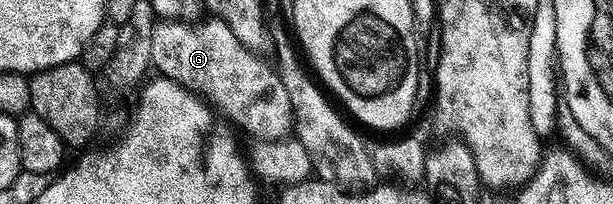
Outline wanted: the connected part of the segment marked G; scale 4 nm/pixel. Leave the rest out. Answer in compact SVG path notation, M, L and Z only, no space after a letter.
M212 19L213 22L207 22L204 26L195 26L199 24L192 24L187 20L159 20L156 21L155 31L153 32L153 48L151 49L151 66L154 67L162 77L171 78L177 84L181 84L186 90L191 91L193 94L199 95L204 102L207 103L208 107L220 110L229 121L235 126L240 126L247 134L252 134L250 137L255 140L262 140L265 142L277 142L286 139L288 135L292 133L295 125L295 110L291 107L291 101L289 100L289 92L285 92L285 84L283 83L282 77L278 73L275 74L262 62L260 55L256 51L251 50L241 40L237 40L237 36L227 27L226 23L219 19Z

